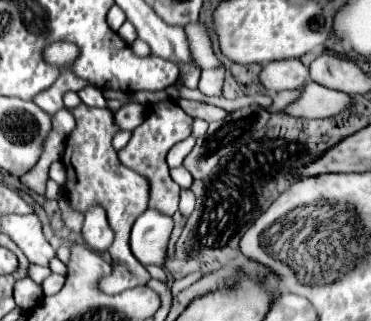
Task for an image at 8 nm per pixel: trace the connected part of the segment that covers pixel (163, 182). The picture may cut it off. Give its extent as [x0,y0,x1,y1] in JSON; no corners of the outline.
[120,99,192,215]

